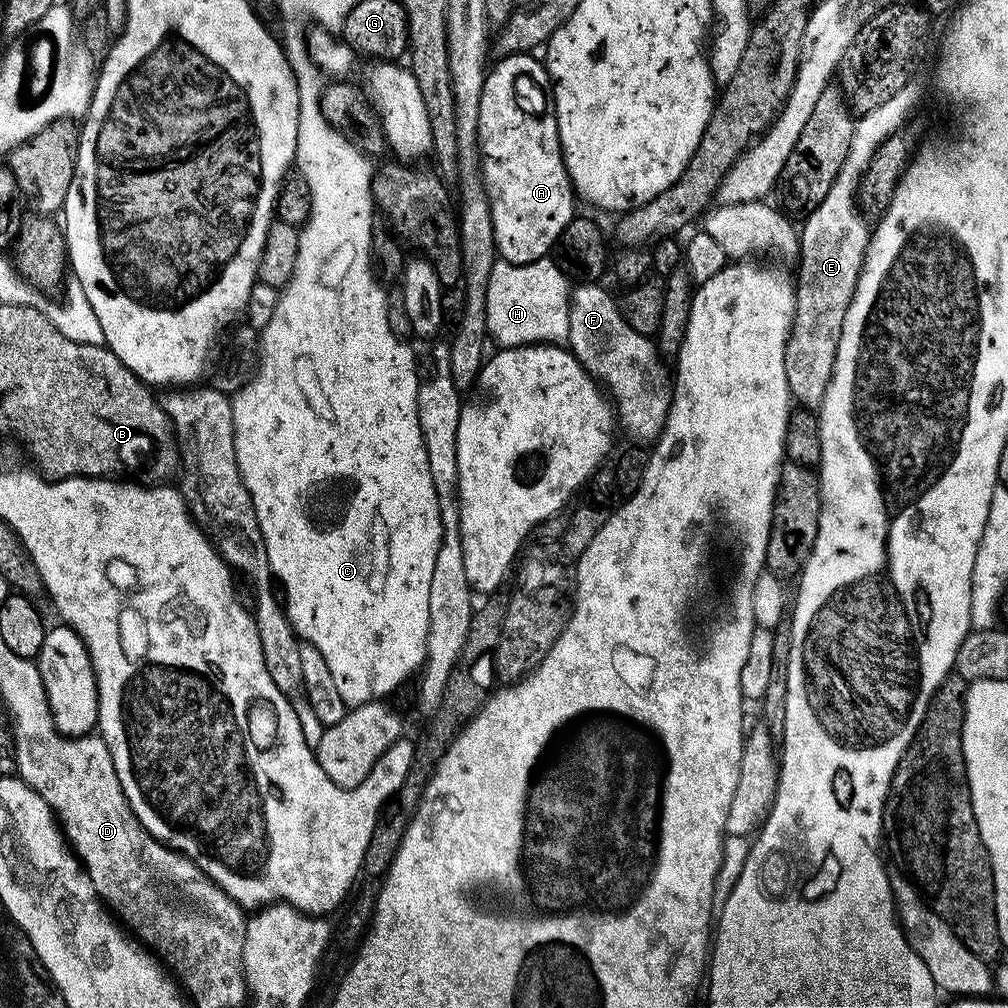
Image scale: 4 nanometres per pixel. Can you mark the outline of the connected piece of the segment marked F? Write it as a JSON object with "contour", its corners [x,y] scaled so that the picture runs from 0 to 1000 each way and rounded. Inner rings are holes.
{"contour":[[[575,280],[566,287],[563,344],[588,377],[601,386],[614,424],[616,421],[631,437],[650,438],[659,425],[665,397],[662,392],[651,393],[651,385],[647,382],[648,338],[633,331],[619,318],[609,294],[607,298],[606,292],[595,284],[591,280]]]}

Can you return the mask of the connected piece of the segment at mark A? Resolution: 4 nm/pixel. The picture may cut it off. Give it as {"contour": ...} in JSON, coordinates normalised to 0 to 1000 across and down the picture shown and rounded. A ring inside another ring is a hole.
{"contour":[[[513,54],[493,59],[493,63],[483,68],[478,85],[478,101],[474,105],[476,173],[480,176],[480,188],[484,190],[492,248],[501,262],[525,262],[541,257],[551,247],[558,228],[562,228],[569,216],[573,203],[556,149],[552,111],[544,92],[544,68],[537,61],[535,63],[532,58],[528,54]]]}

